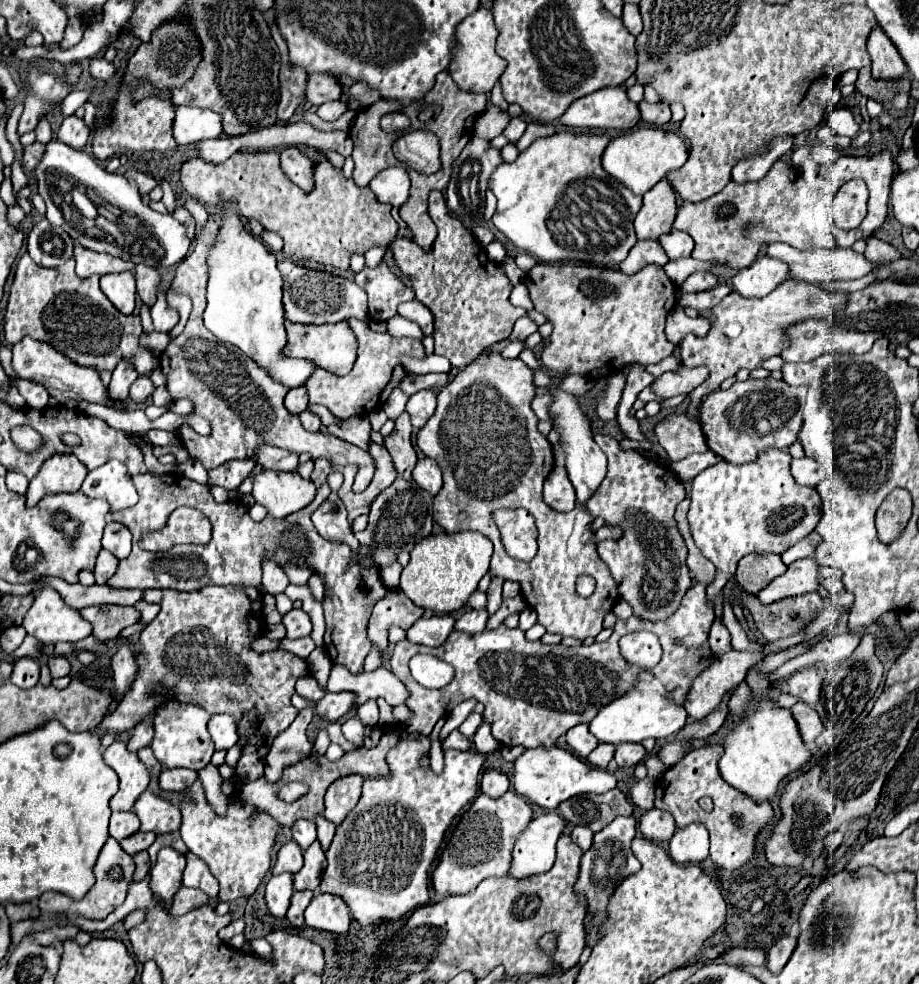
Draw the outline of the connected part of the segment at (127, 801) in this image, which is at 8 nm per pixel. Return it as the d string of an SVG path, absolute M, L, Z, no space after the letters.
M113 742L105 750L103 758L119 776L119 792L111 800L111 810L119 812L133 810L133 804L147 788L151 774L147 772L145 764L137 758L137 754L127 750L125 742Z

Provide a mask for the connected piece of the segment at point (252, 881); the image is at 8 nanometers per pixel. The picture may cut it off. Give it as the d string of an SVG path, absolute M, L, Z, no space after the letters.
M195 780L195 784L183 790L183 794L189 800L181 804L181 838L193 854L209 864L213 876L219 880L219 900L233 902L243 896L249 898L269 870L271 848L281 830L279 822L271 818L269 812L263 812L257 806L241 800L239 794L229 796L229 808L223 816L215 814L203 794L201 780Z

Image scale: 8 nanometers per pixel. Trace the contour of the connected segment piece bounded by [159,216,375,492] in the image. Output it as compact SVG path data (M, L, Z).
M210 216L204 230L195 235L197 243L193 252L177 266L173 288L191 296L193 312L185 330L175 340L171 340L171 344L159 358L161 372L167 376L167 390L171 398L193 400L195 404L193 412L207 418L213 426L211 436L201 436L189 426L183 426L179 430L183 446L187 448L191 456L199 458L207 470L217 468L223 462L229 462L235 458L253 458L255 448L261 444L287 448L297 454L309 452L313 458L325 456L333 464L357 466L353 490L363 492L369 486L375 472L373 458L365 450L355 448L353 444L343 442L333 434L307 432L301 426L299 416L291 414L283 406L283 398L289 392L289 388L285 384L271 380L271 376L267 376L267 370L259 368L259 364L255 364L255 360L251 360L249 356L243 356L239 348L229 348L223 342L215 340L215 336L211 336L211 332L207 332L207 328L203 326L205 286L207 286L205 260L207 260L210 246L214 244L218 228L218 224Z

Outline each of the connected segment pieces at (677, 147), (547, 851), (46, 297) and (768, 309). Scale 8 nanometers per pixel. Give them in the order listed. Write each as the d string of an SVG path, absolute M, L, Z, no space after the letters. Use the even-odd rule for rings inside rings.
M647 126L647 128L621 134L619 138L611 140L603 152L601 164L607 174L617 178L621 184L631 188L635 194L645 194L671 170L681 168L685 160L687 160L687 148L685 148L683 138L679 138L675 132Z
M557 812L531 820L515 842L513 860L507 874L519 880L551 870L555 862L555 844L563 828L565 822Z
M29 254L21 256L5 312L5 340L9 344L31 336L51 344L55 350L83 366L115 370L119 360L127 358L135 364L139 374L149 374L157 362L149 350L139 348L142 331L139 314L125 316L105 298L99 288L99 276L79 278L75 274L73 258L59 268L43 268L37 266Z
M787 280L763 298L745 298L733 290L715 308L701 312L701 316L711 322L709 334L703 338L699 338L695 334L687 334L679 342L681 362L685 366L689 366L689 368L707 366L711 372L707 382L697 386L689 394L689 406L687 406L689 420L699 422L701 400L707 394L711 394L713 390L717 390L725 378L735 376L741 368L753 370L765 358L777 356L787 342L787 336L783 332L787 326L791 326L795 322L803 322L807 318L827 318L833 314L833 310L835 312L841 310L845 306L845 302L847 302L845 294L831 294L817 284L807 284L801 280Z

